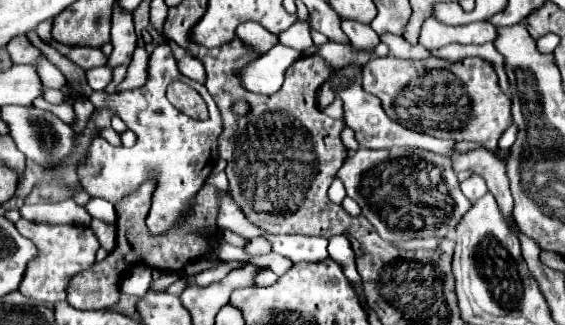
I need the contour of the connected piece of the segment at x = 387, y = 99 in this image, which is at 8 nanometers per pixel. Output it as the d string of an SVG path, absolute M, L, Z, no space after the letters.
M376 56L362 68L362 88L378 96L388 118L400 126L442 140L482 142L496 150L498 138L510 124L510 98L498 86L494 64L484 58L462 58L458 62L428 58L416 62Z

